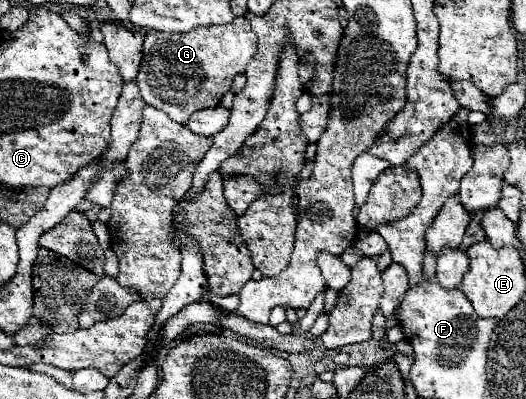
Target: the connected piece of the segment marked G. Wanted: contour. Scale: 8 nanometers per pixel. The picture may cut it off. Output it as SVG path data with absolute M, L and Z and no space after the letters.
M234 18L224 26L198 26L182 34L150 30L136 84L146 104L166 112L174 122L186 124L196 110L220 104L234 76L246 70L252 54L256 54L256 34L246 18Z

